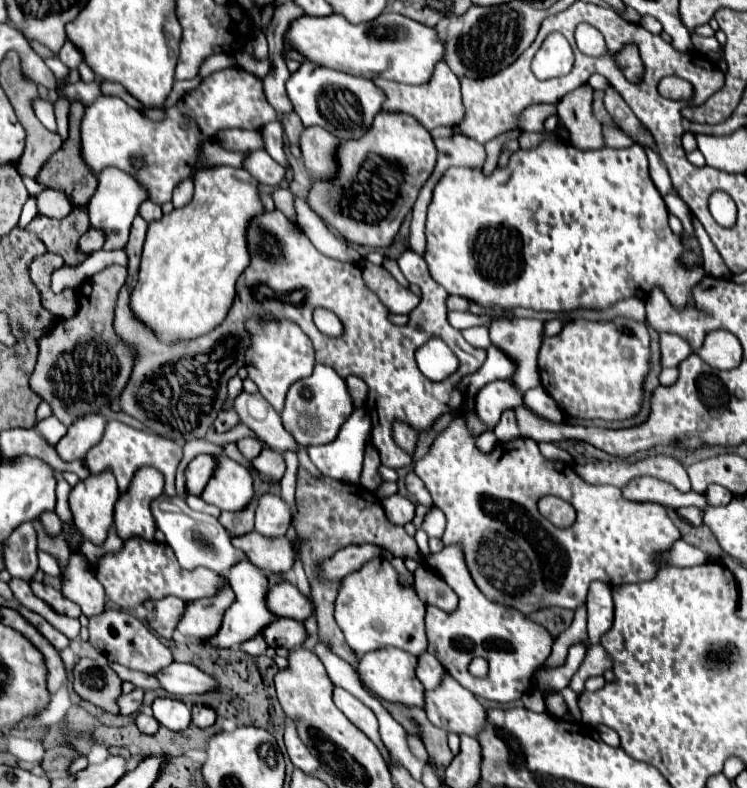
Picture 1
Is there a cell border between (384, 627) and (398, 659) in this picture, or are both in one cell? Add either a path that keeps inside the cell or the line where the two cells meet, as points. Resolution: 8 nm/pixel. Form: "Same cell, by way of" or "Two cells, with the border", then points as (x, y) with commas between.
Two cells, with the border (359, 657), (369, 651), (375, 651), (375, 649), (386, 646), (400, 647), (418, 656)

